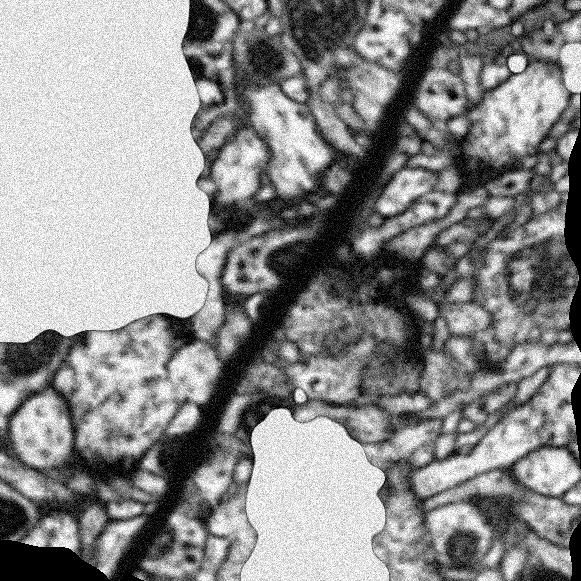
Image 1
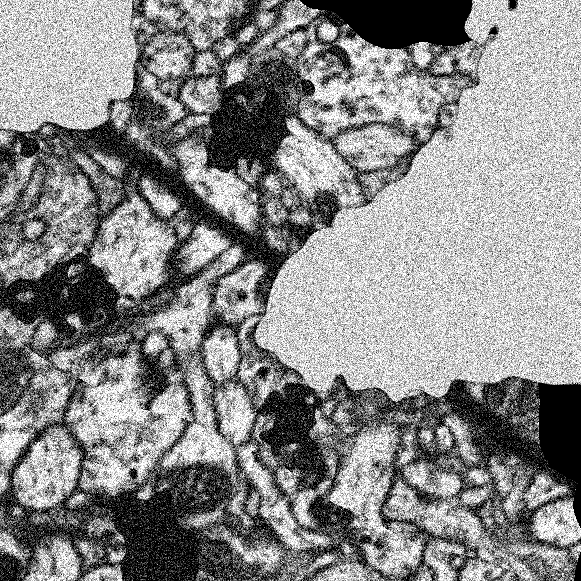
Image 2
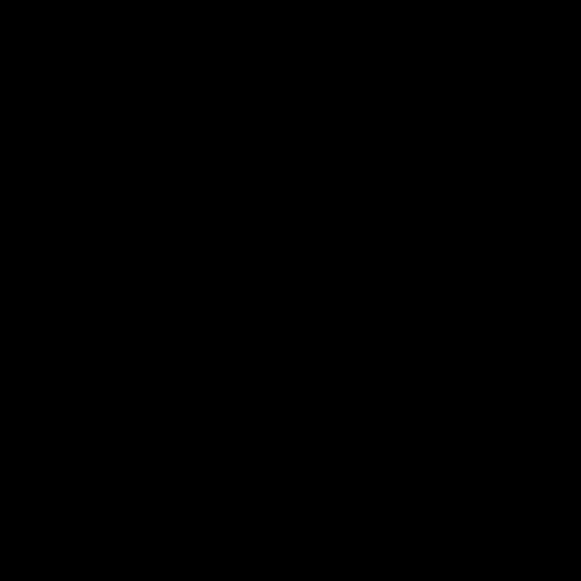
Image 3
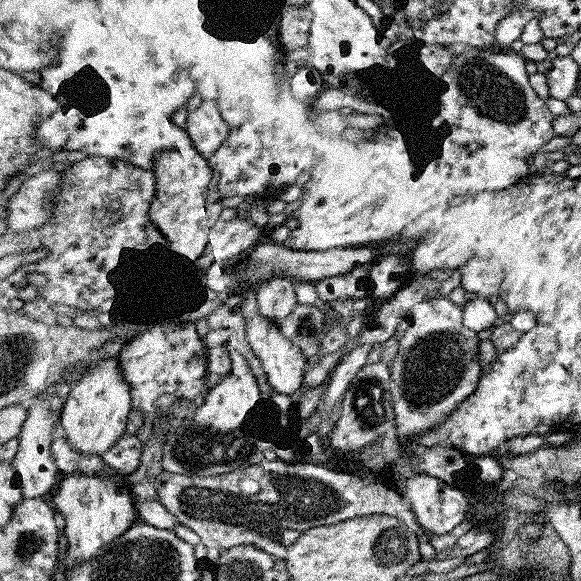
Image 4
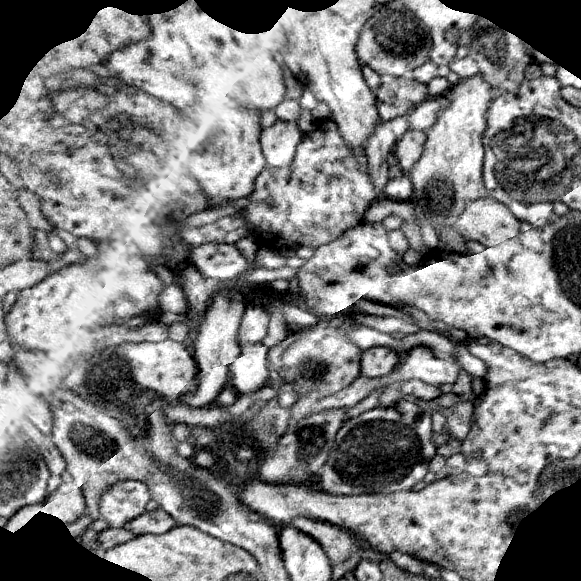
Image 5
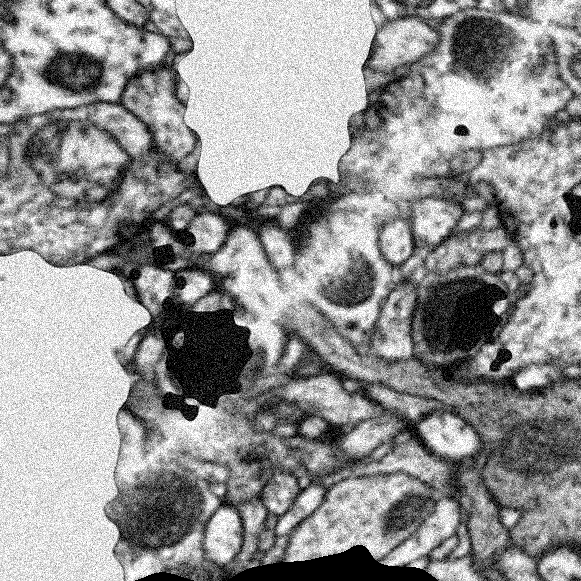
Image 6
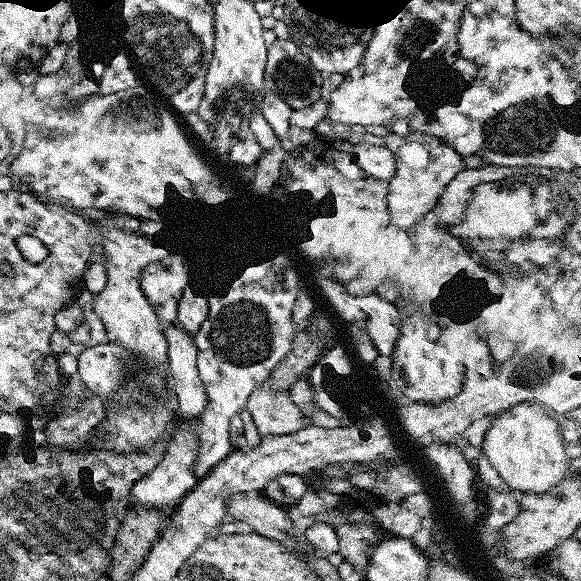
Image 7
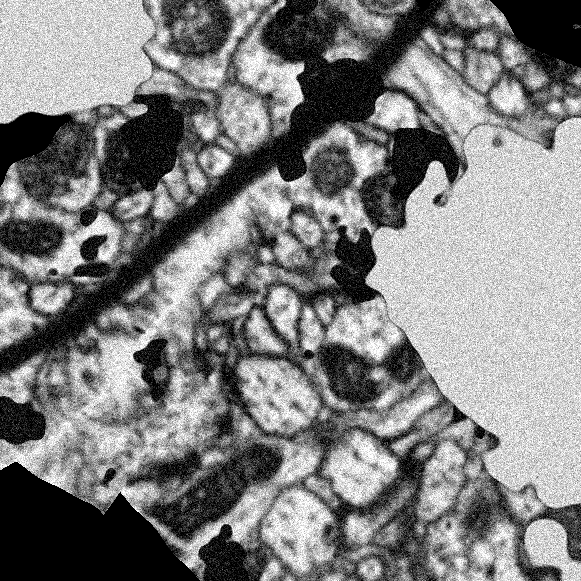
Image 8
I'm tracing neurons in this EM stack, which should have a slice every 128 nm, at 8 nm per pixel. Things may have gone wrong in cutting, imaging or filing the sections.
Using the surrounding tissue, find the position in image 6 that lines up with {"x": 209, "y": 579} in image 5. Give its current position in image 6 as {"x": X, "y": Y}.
{"x": 383, "y": 515}

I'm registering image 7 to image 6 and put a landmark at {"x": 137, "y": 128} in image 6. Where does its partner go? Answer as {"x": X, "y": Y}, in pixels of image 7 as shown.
{"x": 452, "y": 199}

